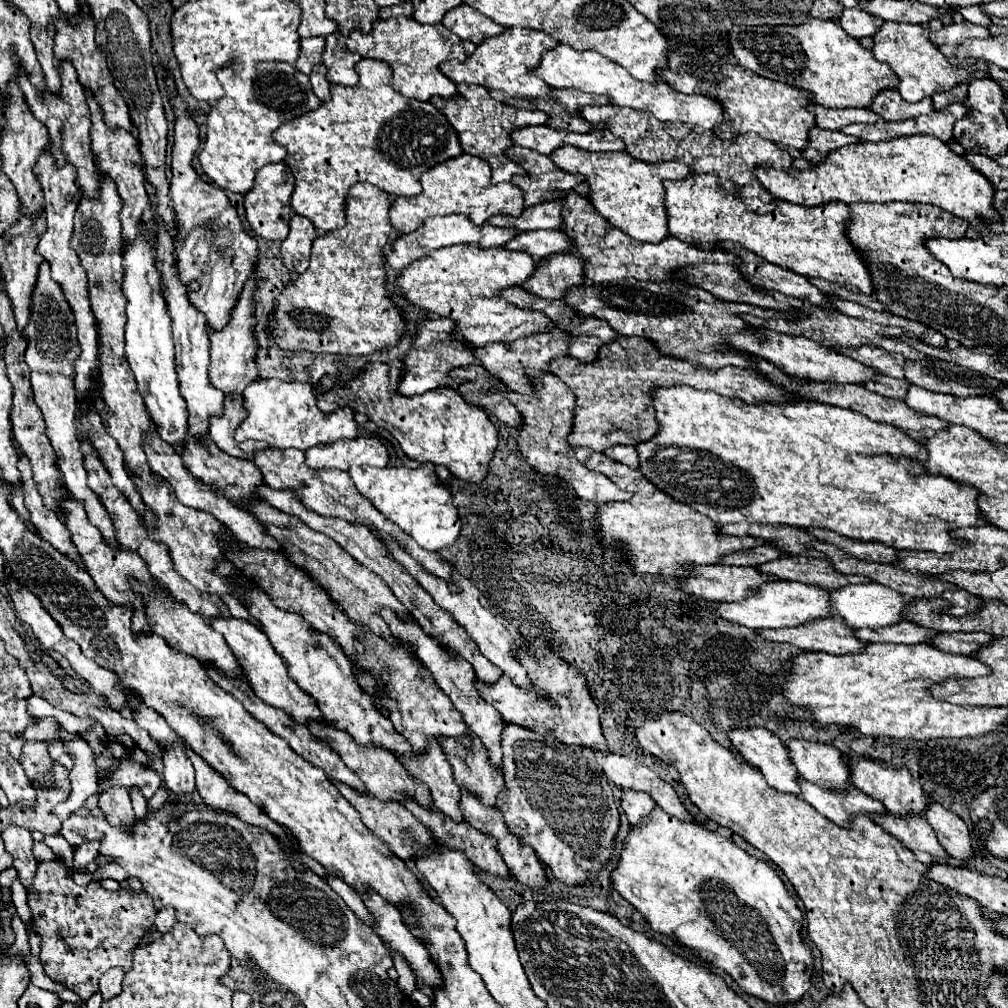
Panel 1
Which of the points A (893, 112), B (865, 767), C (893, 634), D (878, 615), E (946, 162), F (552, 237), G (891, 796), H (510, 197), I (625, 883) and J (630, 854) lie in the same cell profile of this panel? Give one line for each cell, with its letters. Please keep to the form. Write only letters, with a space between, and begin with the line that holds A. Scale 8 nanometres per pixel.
A
B G
C
D
E
F
H
I J

